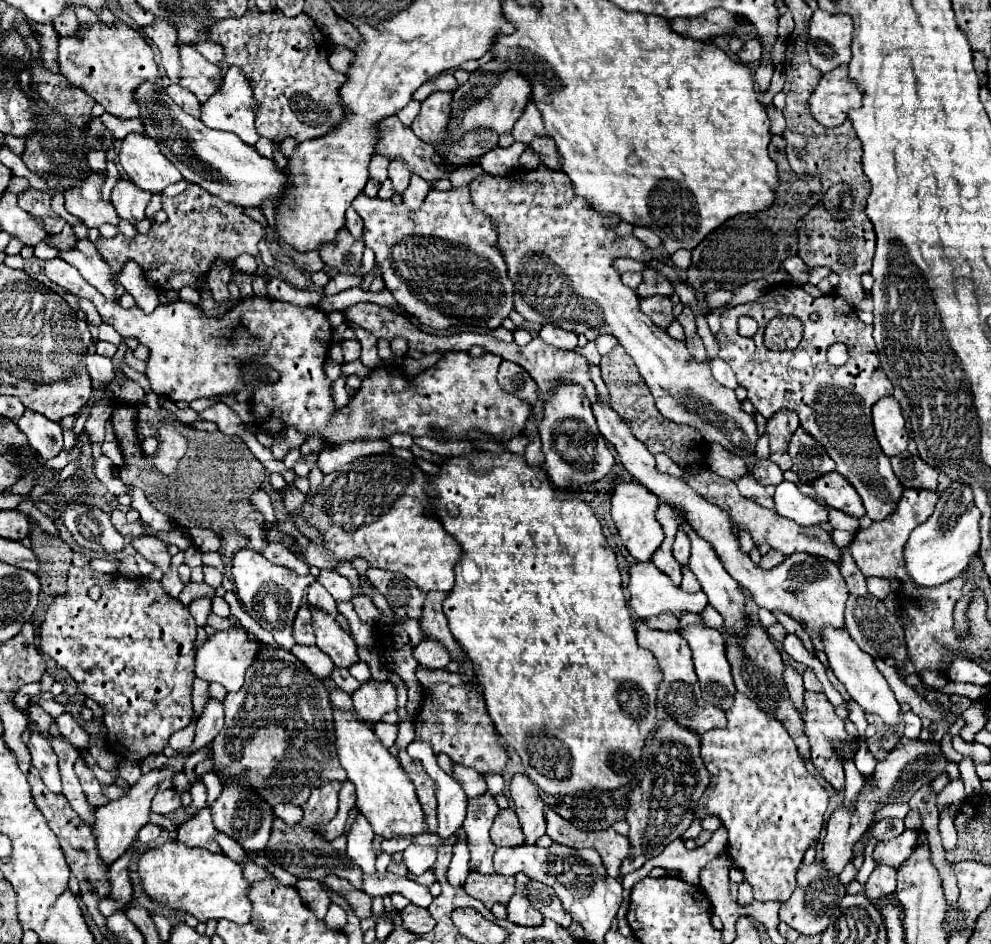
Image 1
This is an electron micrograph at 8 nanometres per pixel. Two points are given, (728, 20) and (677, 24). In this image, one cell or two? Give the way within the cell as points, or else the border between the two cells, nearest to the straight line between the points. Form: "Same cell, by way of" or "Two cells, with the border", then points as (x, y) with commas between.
Same cell, by way of (715, 28)

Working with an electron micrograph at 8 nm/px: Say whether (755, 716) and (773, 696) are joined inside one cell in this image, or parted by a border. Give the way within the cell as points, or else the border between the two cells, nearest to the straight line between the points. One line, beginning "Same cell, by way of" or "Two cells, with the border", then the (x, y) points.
Two cells, with the border (737, 691), (744, 693), (750, 700), (758, 703), (763, 711), (776, 717), (783, 724), (786, 732), (793, 738), (797, 751), (804, 760)

